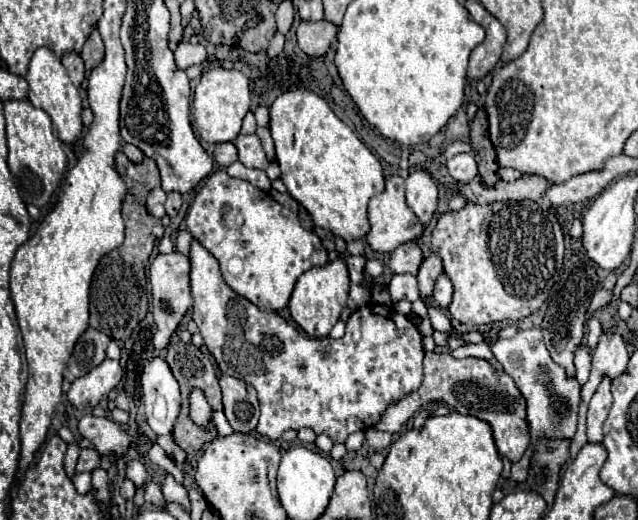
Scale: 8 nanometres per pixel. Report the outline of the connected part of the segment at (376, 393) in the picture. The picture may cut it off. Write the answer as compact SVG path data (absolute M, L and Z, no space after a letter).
M193 240L191 242L191 254L189 254L189 260L191 260L191 296L193 296L193 320L195 324L199 326L199 332L205 340L205 346L207 350L213 354L213 358L217 360L219 364L219 370L221 374L225 376L233 376L233 378L239 378L243 380L245 384L251 384L255 390L257 390L257 398L259 398L259 408L261 408L261 418L259 418L259 424L257 424L257 434L269 438L269 440L277 440L281 438L281 434L285 430L301 430L301 428L311 428L315 434L327 434L333 442L345 442L347 436L351 432L357 432L357 430L367 430L371 426L375 426L379 422L379 418L383 416L383 412L387 410L389 404L395 404L399 402L401 398L405 398L407 394L413 394L419 386L421 386L421 380L423 380L423 344L421 344L421 334L417 330L417 326L413 324L413 320L409 320L407 316L399 314L395 308L389 308L389 306L381 306L381 304L369 304L369 306L363 306L359 310L355 310L349 320L347 320L347 326L345 326L345 336L339 338L339 340L333 340L333 338L309 338L307 334L299 332L297 328L293 328L293 324L285 322L285 318L281 318L277 312L261 312L255 304L251 304L247 298L239 296L237 292L233 292L223 276L221 276L221 270L219 270L219 262L197 242Z

